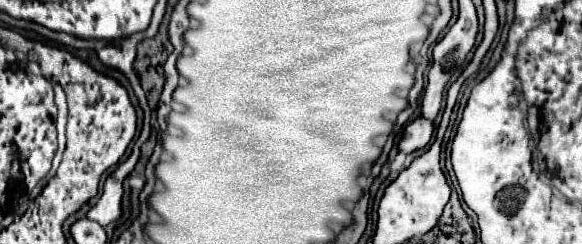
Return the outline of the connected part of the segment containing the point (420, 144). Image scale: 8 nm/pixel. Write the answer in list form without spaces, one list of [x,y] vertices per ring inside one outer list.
[[[425,118],[413,120],[409,126],[405,126],[401,142],[399,142],[399,154],[411,154],[415,150],[421,150],[427,146],[433,134],[433,122],[427,122]]]

